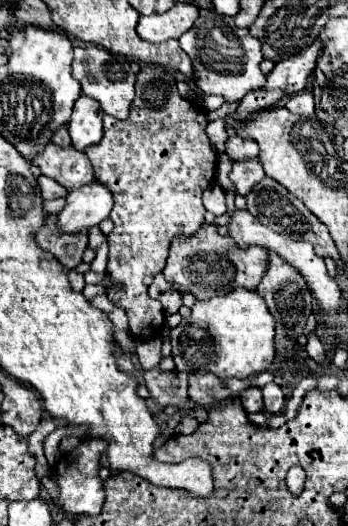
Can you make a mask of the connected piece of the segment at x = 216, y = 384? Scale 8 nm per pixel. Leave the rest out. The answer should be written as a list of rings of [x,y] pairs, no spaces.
[[[212,373],[192,375],[188,379],[188,399],[198,405],[210,407],[218,401],[232,399],[234,395],[238,395],[240,391],[244,391],[248,387],[254,387],[252,379],[242,379],[242,381],[240,379],[226,379],[224,381]]]

